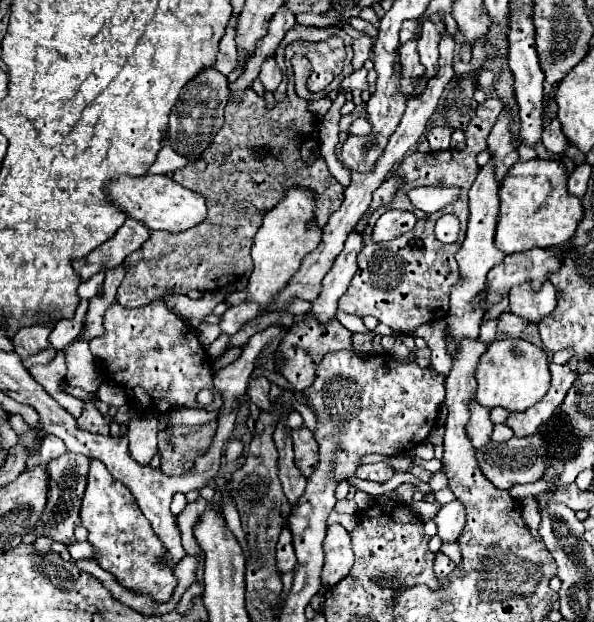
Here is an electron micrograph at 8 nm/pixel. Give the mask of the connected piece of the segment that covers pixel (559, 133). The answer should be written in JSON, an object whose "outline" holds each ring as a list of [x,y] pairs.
{"outline":[[[553,118],[547,128],[543,130],[543,146],[555,154],[563,154],[565,148],[569,146],[563,130],[561,130],[561,124],[557,118]]]}

